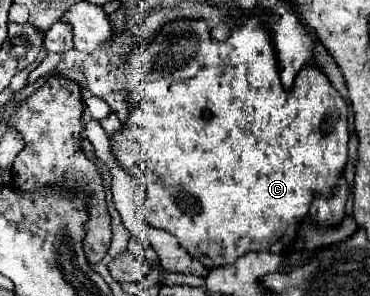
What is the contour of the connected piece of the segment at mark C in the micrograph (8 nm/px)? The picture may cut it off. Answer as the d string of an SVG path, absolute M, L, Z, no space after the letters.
M243 19L231 33L231 37L223 43L215 43L209 37L209 29L205 21L175 21L165 27L151 43L149 47L133 49L129 55L129 81L133 81L135 91L131 95L131 115L127 127L123 131L115 133L111 137L111 149L117 161L131 173L133 165L141 165L145 169L145 175L139 179L141 185L147 187L147 201L143 207L141 217L155 229L167 231L175 235L195 259L209 257L213 261L229 261L229 263L209 263L209 267L225 267L237 261L241 255L249 251L269 251L269 247L277 241L291 247L295 235L297 235L297 223L303 221L303 217L309 211L309 205L313 197L331 197L337 189L339 175L343 175L343 169L347 165L347 143L349 143L349 129L347 129L347 103L341 99L341 95L333 89L327 75L315 67L305 67L289 93L283 91L279 81L279 71L275 63L273 53L273 41L271 33L263 27L259 19Z

